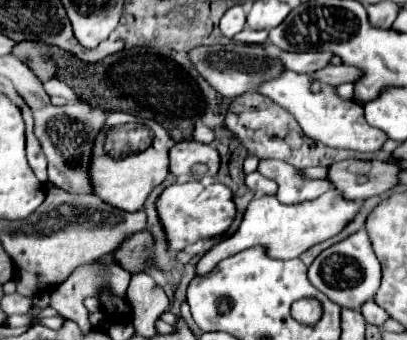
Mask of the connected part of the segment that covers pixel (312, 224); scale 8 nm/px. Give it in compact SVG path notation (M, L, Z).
M327 191L323 193L319 199L313 201L305 201L305 203L297 203L293 207L287 207L283 203L277 201L277 197L255 197L247 211L245 217L239 225L239 229L227 237L221 239L219 243L215 243L197 263L195 273L197 275L207 275L223 257L235 255L237 251L249 249L249 247L265 247L265 253L271 259L297 259L303 251L307 251L309 247L337 235L359 211L359 203L355 201L347 201L339 195L339 191Z

